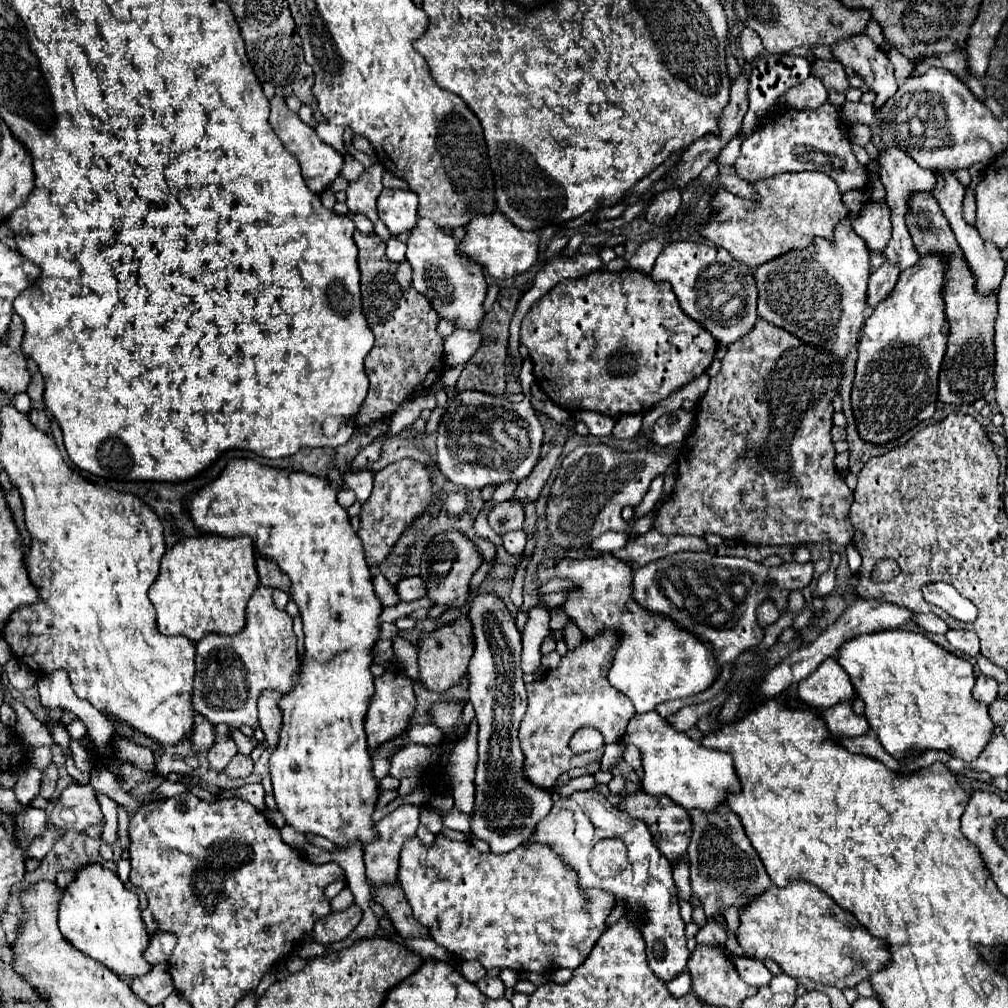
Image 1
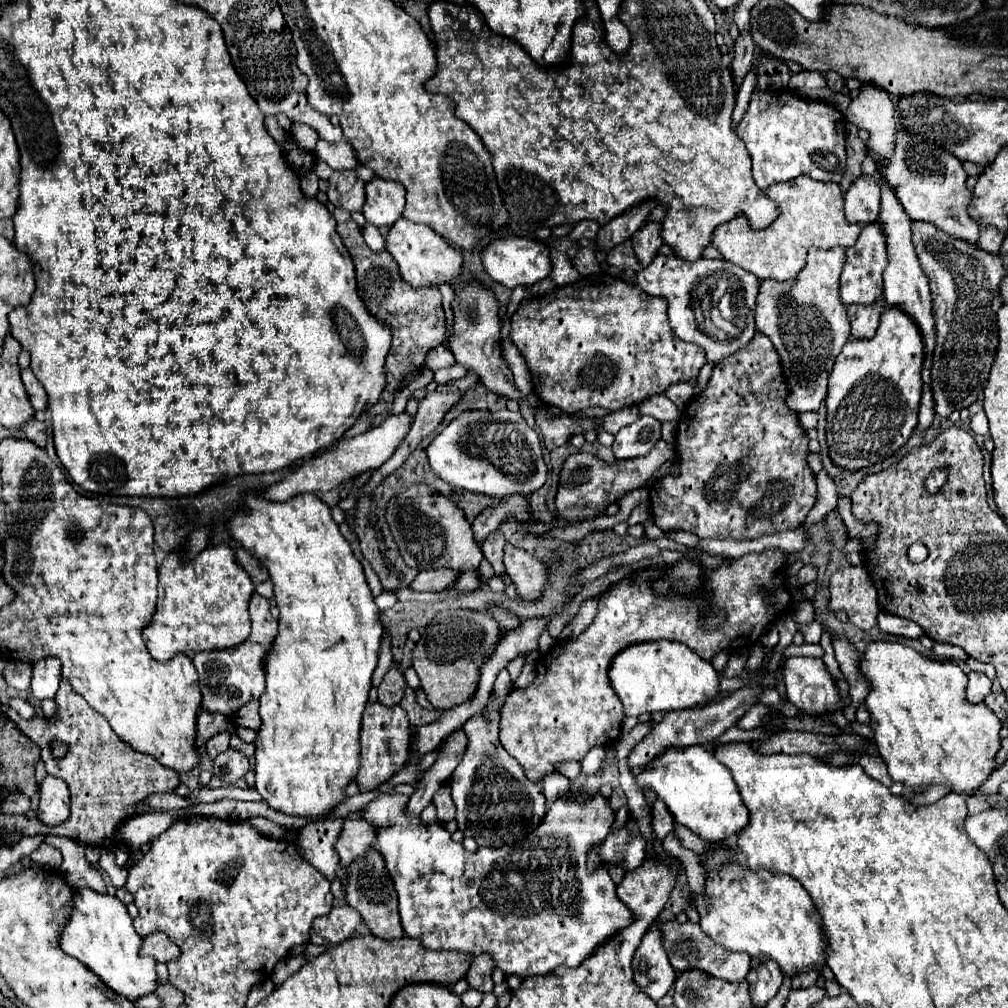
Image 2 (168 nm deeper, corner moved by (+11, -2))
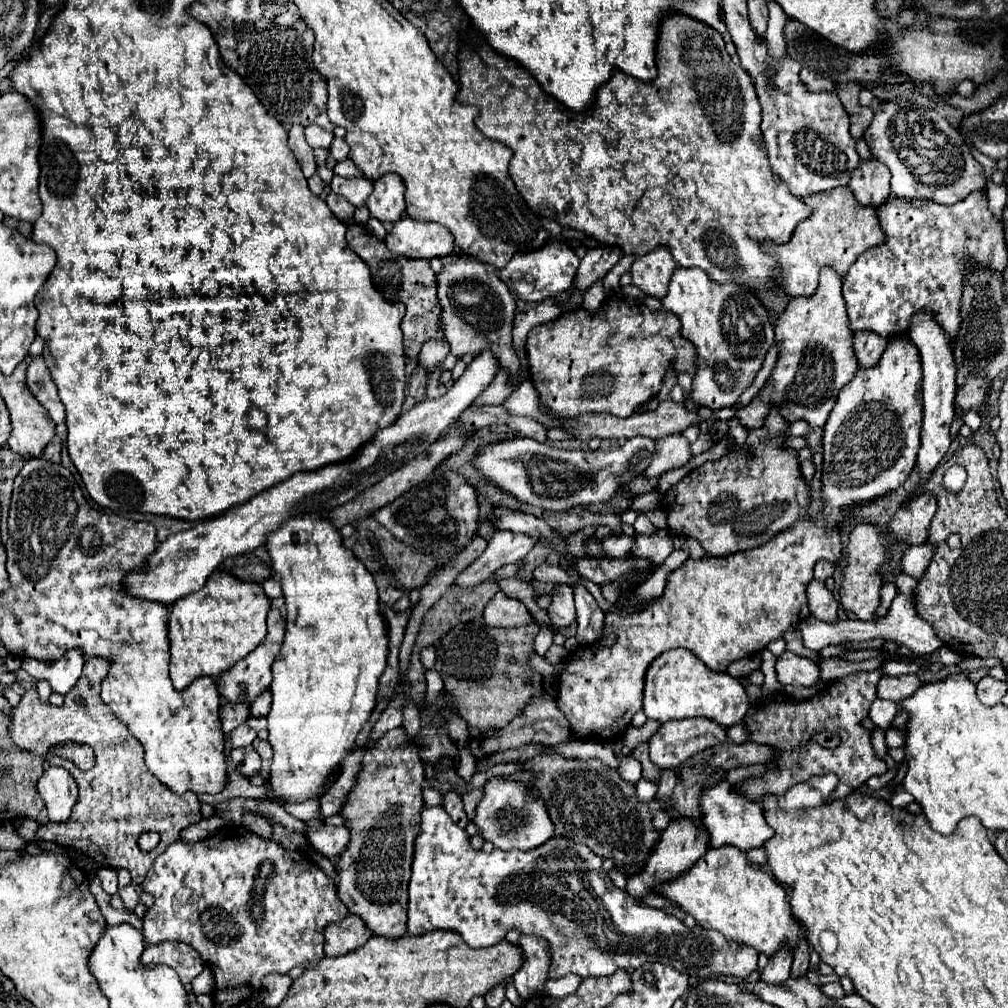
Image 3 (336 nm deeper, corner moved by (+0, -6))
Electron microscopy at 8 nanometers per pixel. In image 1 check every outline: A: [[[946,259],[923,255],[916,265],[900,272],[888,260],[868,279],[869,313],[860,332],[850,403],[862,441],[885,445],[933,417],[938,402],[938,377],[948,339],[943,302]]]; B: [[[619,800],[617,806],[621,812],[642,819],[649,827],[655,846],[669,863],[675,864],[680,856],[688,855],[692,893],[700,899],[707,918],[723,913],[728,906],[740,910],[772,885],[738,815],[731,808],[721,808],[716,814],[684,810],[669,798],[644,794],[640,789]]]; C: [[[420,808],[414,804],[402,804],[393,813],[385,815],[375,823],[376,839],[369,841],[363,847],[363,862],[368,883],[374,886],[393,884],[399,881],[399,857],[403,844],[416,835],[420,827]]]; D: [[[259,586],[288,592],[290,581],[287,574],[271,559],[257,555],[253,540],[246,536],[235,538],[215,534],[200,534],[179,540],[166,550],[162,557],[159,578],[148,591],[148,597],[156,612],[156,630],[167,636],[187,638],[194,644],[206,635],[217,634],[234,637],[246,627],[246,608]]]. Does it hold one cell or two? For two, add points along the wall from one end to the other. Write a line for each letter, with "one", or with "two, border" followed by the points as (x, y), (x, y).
A: two, border (900, 272), (891, 293), (869, 311)
B: two, border (688, 810), (687, 812), (691, 820), (691, 834), (686, 852)
C: one
D: two, border (257, 555), (254, 567), (260, 585)

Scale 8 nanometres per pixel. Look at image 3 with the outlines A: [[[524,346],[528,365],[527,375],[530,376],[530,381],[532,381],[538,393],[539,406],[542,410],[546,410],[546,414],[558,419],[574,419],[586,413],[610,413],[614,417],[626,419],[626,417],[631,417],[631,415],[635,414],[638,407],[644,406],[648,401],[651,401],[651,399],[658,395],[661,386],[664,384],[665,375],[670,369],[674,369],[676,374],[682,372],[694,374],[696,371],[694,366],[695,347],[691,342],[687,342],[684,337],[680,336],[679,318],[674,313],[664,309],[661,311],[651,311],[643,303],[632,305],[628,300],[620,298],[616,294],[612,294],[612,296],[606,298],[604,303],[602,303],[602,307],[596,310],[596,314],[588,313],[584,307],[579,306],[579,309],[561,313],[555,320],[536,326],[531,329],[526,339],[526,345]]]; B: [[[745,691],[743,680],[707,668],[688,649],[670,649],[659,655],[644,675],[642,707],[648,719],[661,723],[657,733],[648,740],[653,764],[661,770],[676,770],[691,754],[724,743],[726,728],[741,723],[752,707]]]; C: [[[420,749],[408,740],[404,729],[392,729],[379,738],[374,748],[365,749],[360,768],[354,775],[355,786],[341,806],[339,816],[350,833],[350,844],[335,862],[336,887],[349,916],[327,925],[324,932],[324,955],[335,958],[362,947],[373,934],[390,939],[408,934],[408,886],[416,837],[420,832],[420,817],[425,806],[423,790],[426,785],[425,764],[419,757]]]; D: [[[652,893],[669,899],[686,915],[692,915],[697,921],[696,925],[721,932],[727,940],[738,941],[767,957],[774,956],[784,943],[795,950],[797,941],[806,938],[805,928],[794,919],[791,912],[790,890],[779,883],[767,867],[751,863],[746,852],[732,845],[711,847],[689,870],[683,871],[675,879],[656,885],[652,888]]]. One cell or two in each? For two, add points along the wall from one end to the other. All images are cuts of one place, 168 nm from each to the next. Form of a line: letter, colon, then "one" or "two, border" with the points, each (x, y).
A: one
B: two, border (661, 724), (671, 719), (702, 716), (714, 720), (725, 728)
C: two, border (350, 914), (356, 914), (374, 933)
D: one

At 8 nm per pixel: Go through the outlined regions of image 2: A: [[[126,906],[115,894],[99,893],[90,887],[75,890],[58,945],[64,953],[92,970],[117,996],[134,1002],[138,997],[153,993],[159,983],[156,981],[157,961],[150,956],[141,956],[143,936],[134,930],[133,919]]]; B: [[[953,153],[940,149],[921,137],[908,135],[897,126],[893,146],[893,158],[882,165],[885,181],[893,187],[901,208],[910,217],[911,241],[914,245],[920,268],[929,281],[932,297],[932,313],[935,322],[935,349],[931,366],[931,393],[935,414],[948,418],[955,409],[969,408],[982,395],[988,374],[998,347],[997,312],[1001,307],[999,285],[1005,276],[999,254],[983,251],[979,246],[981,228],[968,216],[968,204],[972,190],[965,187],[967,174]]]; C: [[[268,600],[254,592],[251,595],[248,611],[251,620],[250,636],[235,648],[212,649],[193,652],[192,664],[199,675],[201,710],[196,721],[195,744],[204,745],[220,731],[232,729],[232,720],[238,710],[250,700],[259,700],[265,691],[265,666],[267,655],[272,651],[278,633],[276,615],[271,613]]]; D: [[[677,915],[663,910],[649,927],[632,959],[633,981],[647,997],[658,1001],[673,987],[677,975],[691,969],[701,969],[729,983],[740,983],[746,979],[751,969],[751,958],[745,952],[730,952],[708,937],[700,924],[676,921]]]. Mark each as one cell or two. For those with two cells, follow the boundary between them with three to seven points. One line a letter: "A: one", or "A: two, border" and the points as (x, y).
A: one
B: two, border (912, 221), (923, 219), (932, 222), (946, 233), (980, 249)
C: two, border (201, 710), (219, 712), (231, 721)
D: two, border (675, 920), (666, 921), (660, 927), (660, 931), (663, 949), (669, 963), (678, 974)

